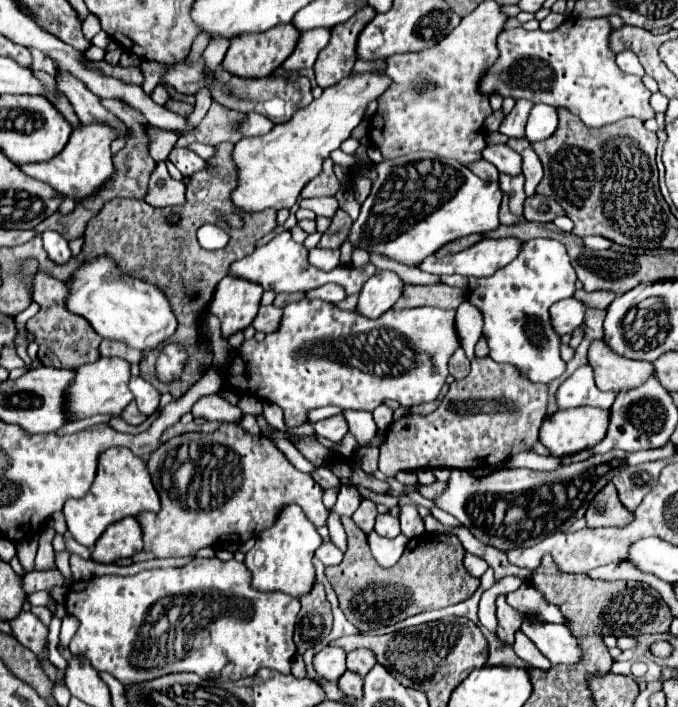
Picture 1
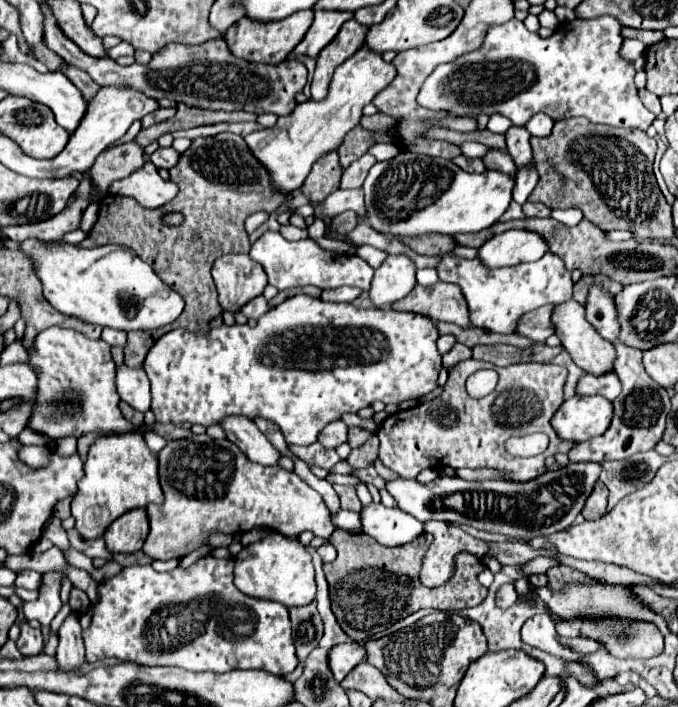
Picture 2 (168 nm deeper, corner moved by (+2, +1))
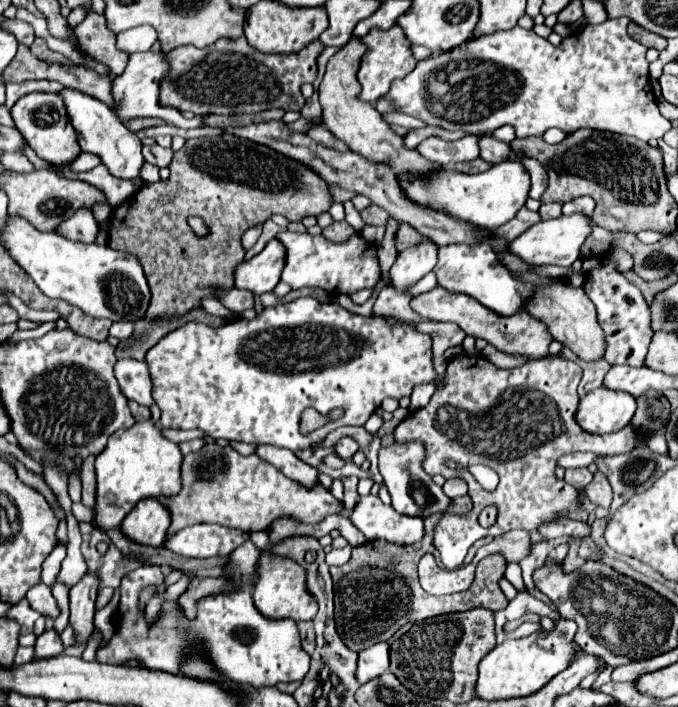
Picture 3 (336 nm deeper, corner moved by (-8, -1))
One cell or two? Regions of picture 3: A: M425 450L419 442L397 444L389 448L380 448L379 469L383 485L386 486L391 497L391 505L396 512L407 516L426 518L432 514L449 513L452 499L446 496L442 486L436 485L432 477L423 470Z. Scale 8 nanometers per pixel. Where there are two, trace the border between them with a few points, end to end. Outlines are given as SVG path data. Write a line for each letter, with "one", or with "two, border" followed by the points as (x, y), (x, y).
A: one

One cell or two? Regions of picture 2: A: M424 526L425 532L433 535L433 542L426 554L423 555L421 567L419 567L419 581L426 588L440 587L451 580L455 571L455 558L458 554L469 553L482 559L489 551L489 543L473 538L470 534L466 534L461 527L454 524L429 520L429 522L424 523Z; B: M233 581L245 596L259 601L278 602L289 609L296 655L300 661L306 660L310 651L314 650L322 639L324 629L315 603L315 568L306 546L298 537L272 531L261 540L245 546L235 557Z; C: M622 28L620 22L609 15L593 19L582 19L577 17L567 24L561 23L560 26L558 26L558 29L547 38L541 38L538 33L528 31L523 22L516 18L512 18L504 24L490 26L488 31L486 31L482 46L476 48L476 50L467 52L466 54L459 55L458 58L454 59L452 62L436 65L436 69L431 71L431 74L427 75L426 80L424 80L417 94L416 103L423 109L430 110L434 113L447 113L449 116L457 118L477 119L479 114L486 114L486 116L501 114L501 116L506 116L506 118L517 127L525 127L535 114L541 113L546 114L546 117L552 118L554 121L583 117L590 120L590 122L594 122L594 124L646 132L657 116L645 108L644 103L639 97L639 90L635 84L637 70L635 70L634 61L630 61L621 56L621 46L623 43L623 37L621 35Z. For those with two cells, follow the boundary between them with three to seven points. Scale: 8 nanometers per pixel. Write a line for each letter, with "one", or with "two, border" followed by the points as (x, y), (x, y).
A: one
B: two, border (314, 601), (306, 605), (288, 608)
C: one

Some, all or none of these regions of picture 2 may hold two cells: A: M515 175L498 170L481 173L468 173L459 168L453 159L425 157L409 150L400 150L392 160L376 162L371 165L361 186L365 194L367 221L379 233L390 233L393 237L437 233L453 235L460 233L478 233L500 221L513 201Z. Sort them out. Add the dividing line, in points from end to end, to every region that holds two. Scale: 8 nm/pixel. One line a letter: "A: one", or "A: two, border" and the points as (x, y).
A: one

